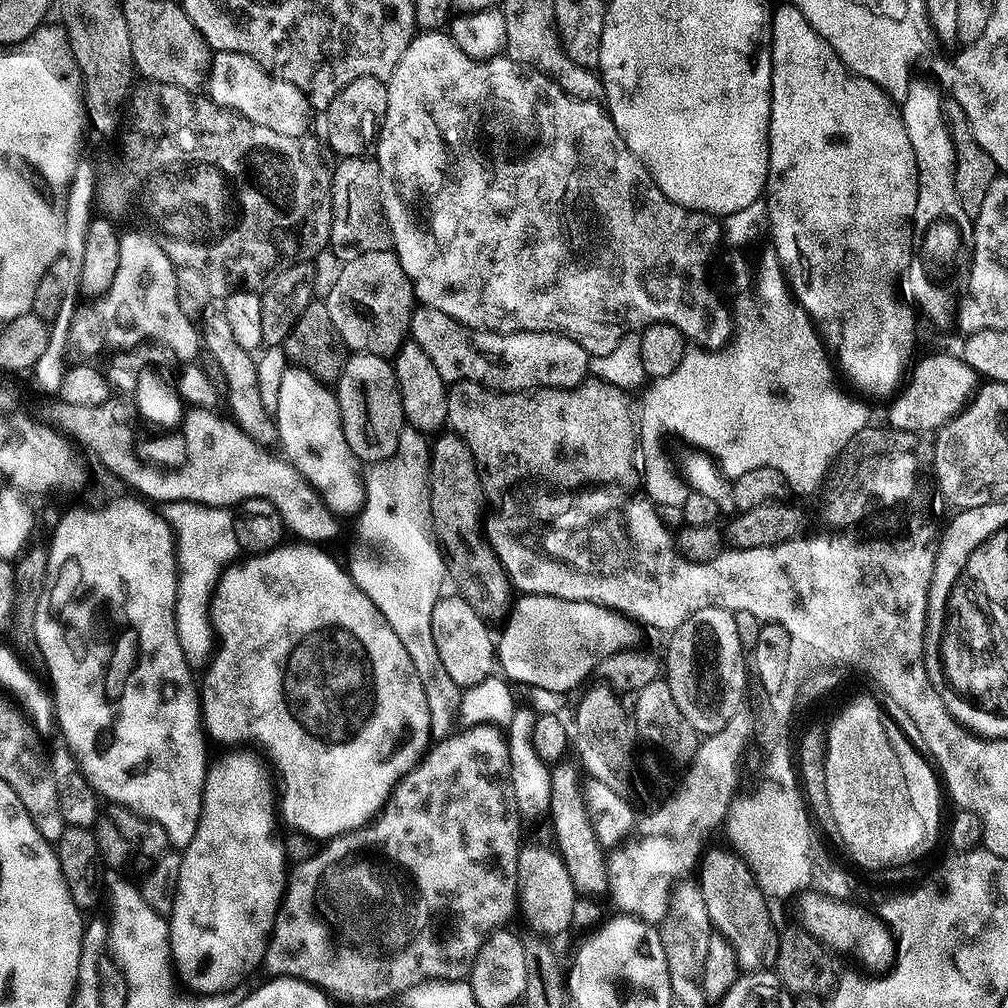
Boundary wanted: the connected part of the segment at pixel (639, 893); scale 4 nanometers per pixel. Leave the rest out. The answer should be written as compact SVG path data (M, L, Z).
M696 828L690 837L643 835L637 838L629 839L609 851L606 858L608 880L606 892L611 896L619 913L658 924L664 920L671 905L672 894L669 885L673 880L680 882L687 879L689 877L687 875L697 869L708 836Z

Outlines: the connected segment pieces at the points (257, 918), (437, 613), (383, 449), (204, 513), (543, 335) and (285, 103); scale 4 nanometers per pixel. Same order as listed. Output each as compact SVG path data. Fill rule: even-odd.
M234 750L230 756L224 756L221 760L211 761L208 773L204 779L204 793L202 794L202 814L198 818L198 830L194 830L194 838L190 838L190 846L186 846L180 852L180 869L178 870L178 882L176 883L176 897L172 907L172 915L167 917L169 932L169 950L171 963L174 965L175 975L189 988L192 994L209 994L225 992L234 987L240 981L248 978L255 968L261 967L264 951L268 948L268 933L272 930L273 918L280 903L280 897L284 892L286 880L286 852L278 841L272 837L272 831L278 825L277 815L274 813L274 804L268 798L268 784L264 781L264 774L259 764L252 756L247 756L247 751Z
M459 594L441 595L430 614L430 630L434 630L434 646L442 657L442 667L450 679L462 690L476 686L497 671L497 641L488 633L489 625L483 616ZM488 627L488 628L487 628Z
M365 352L349 355L334 391L350 450L354 450L361 462L369 465L390 458L390 454L398 450L398 438L406 427L402 398L398 394L398 382L391 363L383 356Z
M179 500L167 505L162 515L172 527L176 537L176 625L178 626L178 642L182 642L182 650L186 654L189 665L203 665L209 659L214 648L212 624L208 619L208 605L212 597L212 589L220 578L220 573L237 559L240 547L238 538L234 538L234 515L226 508L211 508L205 504L195 504L189 500Z
M416 306L412 309L410 339L426 350L430 362L434 362L445 382L473 380L494 392L526 392L537 388L577 388L590 376L588 352L578 342L557 332L485 332L467 328L450 318L450 314L442 314L442 310Z
M218 52L211 57L206 73L206 96L219 108L245 116L258 126L266 126L277 134L303 136L309 131L310 105L301 92L289 83L276 80L257 66L246 54Z

